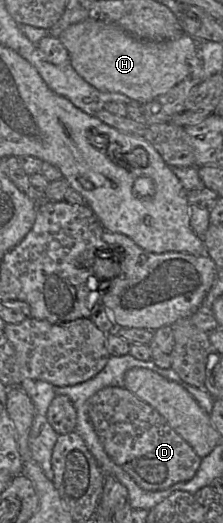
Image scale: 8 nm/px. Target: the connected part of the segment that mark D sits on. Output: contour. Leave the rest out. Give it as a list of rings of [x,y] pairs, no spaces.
[[[125,387],[99,390],[88,400],[87,410],[106,454],[145,490],[166,490],[196,474],[202,458],[154,408]]]

